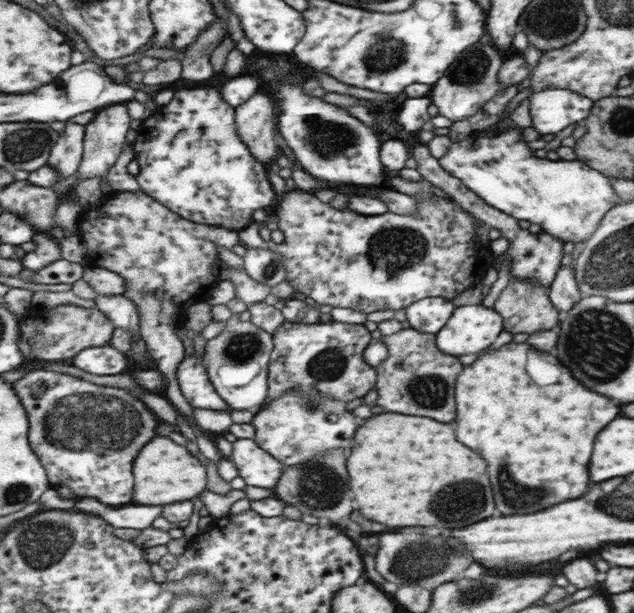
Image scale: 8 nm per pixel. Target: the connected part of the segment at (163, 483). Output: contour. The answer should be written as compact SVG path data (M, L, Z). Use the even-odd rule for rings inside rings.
M157 436L135 460L135 502L147 506L161 506L173 502L185 502L199 496L207 486L207 468L185 446L171 438Z

